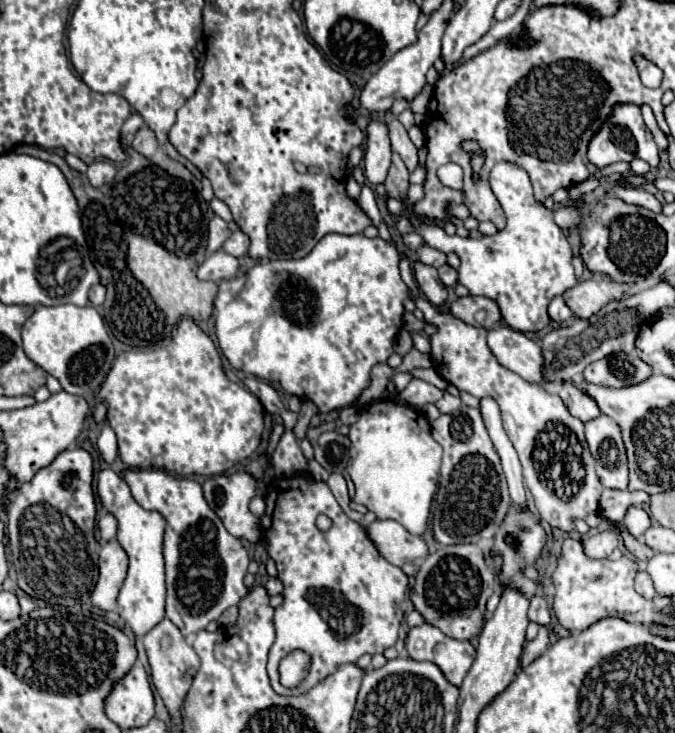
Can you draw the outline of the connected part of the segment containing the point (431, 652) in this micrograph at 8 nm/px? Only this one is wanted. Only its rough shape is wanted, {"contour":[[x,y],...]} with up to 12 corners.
{"contour":[[430,623],[410,629],[414,661],[438,665],[460,687],[476,657],[470,641]]}

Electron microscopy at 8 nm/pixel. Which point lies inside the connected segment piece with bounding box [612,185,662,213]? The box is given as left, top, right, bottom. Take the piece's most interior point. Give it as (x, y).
(635, 195)

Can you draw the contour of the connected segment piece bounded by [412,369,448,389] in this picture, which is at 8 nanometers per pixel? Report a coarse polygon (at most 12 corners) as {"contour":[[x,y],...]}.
{"contour":[[416,369],[418,379],[446,389],[448,383],[434,369]]}

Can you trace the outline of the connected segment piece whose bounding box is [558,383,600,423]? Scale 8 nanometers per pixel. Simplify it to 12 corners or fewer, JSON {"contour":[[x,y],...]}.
{"contour":[[572,383],[558,391],[582,423],[600,415],[598,405]]}

